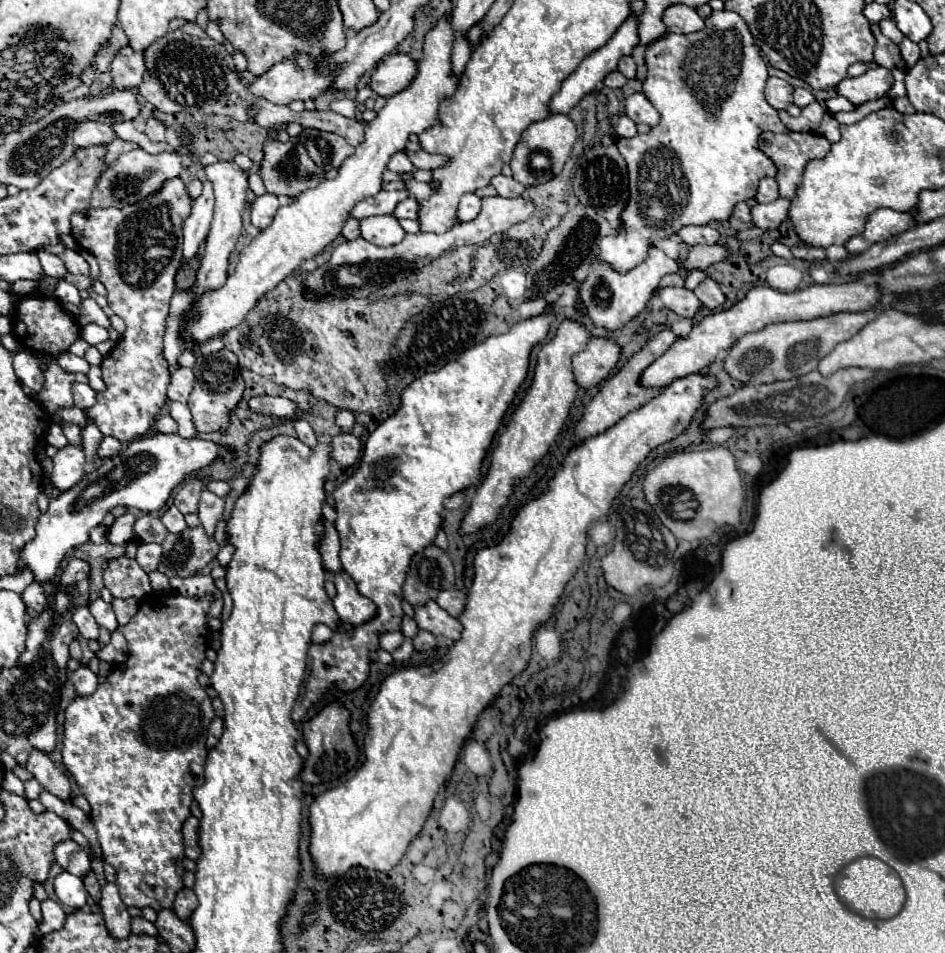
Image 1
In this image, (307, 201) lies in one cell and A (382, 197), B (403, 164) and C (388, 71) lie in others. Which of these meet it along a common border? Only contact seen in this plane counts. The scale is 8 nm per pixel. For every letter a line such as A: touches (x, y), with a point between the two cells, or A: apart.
A: touches (363, 199)
B: touches (392, 156)
C: touches (407, 85)

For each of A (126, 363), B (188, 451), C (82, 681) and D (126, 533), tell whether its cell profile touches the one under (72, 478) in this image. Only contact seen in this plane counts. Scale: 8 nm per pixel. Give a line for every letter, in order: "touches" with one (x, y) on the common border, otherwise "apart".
A: apart
B: touches (76, 482)
C: apart
D: apart

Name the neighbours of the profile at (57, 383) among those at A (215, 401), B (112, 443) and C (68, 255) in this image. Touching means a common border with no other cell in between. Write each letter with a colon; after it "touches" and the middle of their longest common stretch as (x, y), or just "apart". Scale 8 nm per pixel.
A: apart
B: apart
C: apart

